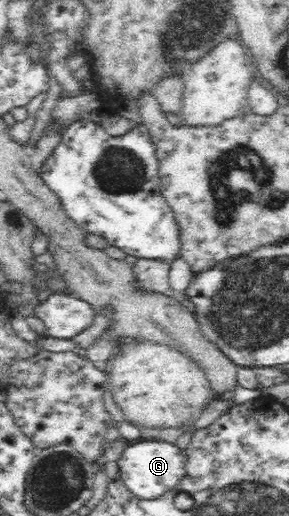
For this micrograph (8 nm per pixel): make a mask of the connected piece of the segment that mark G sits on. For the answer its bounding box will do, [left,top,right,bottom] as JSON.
[116,439,188,499]

